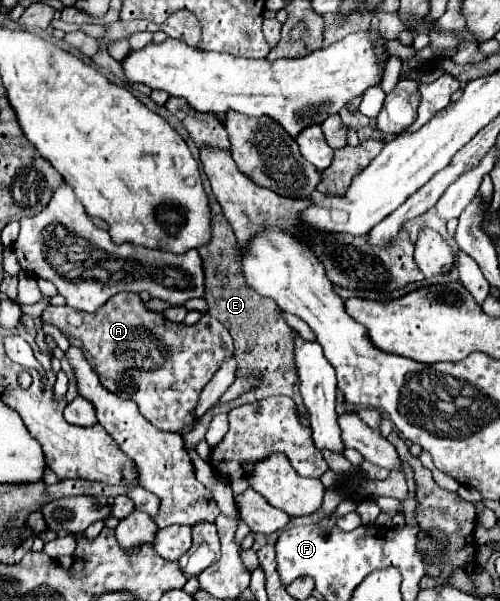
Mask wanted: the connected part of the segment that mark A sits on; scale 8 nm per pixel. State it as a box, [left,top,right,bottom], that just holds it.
[41,293,233,431]

